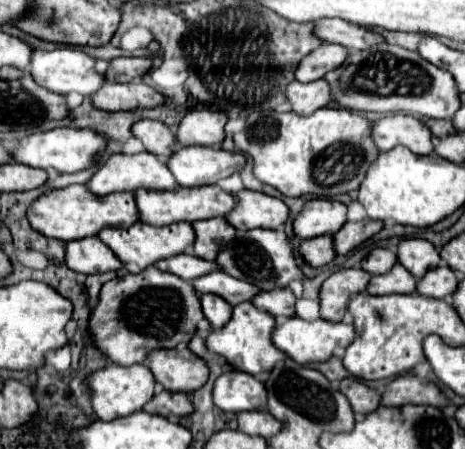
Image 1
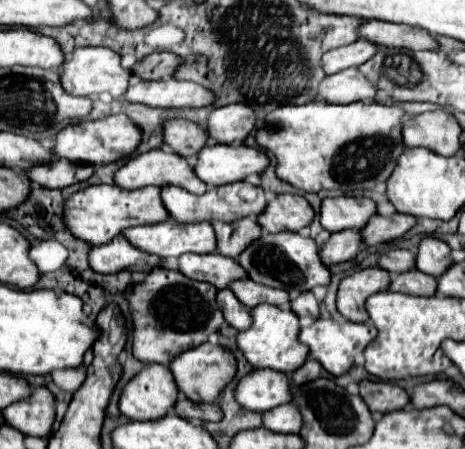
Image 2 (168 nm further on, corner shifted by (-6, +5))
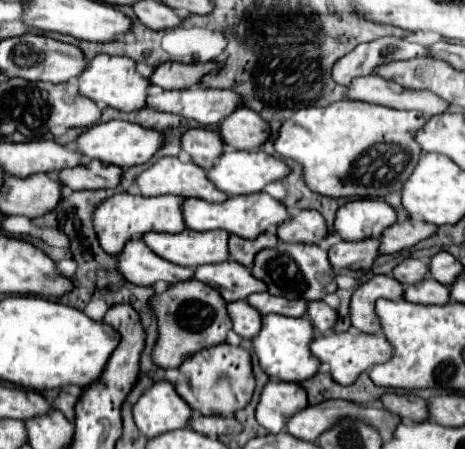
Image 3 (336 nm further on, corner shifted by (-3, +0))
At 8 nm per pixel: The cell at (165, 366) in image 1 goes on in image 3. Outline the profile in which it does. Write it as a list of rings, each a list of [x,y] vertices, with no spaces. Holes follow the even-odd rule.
[[[227,343],[203,349],[179,367],[175,389],[187,405],[201,415],[235,415],[249,405],[255,391],[251,353],[243,347],[233,347]]]

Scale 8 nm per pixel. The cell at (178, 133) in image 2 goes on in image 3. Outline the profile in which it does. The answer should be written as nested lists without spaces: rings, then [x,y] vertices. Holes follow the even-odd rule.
[[[199,127],[199,129],[189,129],[183,135],[181,149],[193,159],[193,163],[197,163],[203,169],[209,169],[221,157],[223,143],[221,135],[217,135],[215,129]]]

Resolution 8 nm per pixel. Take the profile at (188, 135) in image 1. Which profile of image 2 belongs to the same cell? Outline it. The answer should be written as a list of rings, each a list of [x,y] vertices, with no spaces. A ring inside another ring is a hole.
[[[246,104],[220,106],[206,120],[206,132],[218,144],[240,144],[254,126],[256,116]]]

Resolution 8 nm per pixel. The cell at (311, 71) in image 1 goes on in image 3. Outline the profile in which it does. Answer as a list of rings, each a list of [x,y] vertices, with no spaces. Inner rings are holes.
[[[379,37],[371,43],[361,43],[351,53],[341,57],[333,67],[333,79],[339,85],[347,85],[355,77],[371,75],[379,65],[397,61],[397,59],[413,59],[427,57],[429,49],[419,43],[409,43],[403,37]]]

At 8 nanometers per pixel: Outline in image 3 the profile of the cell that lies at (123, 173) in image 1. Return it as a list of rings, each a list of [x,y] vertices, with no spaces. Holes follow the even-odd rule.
[[[161,157],[147,171],[137,177],[141,195],[179,195],[197,197],[209,203],[223,203],[227,195],[217,191],[207,179],[207,171],[191,161],[181,161],[179,157]]]

